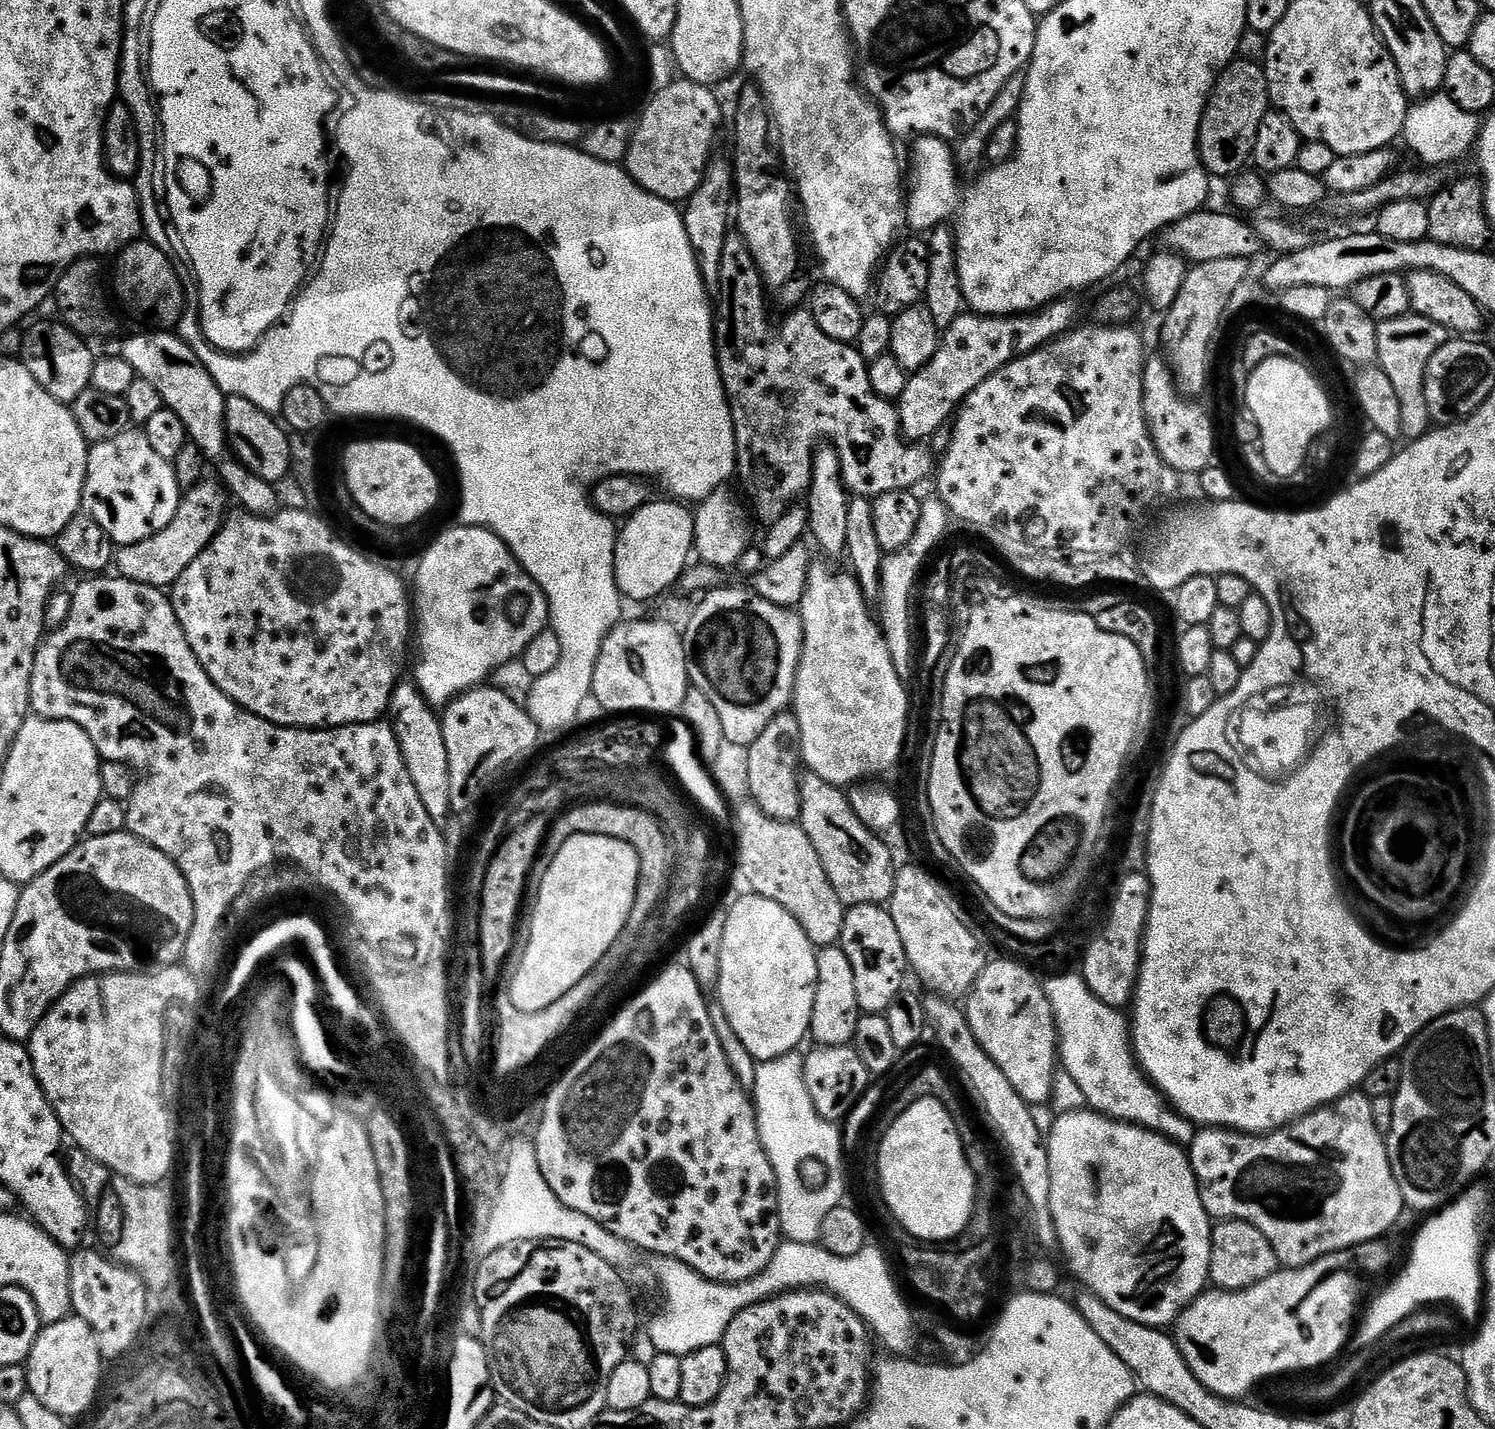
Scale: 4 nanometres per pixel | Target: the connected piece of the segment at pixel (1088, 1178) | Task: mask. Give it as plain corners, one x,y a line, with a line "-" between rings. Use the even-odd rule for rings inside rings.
1081,1110
1078,1112
1061,1112
1055,1117
1052,1129
1046,1132
1048,1147
1048,1165
1050,1166
1050,1196
1049,1206
1052,1211
1052,1221
1056,1227
1056,1239
1058,1252
1064,1255
1068,1268
1084,1283
1083,1287
1094,1295
1110,1310
1122,1314
1139,1324
1145,1324
1147,1328
1167,1329
1175,1325
1180,1313
1205,1291
1209,1283
1208,1271
1210,1270
1210,1250
1212,1249
1213,1221
1208,1212
1202,1206
1199,1198
1199,1190
1194,1178
1194,1170
1191,1162
1185,1158
1186,1152
1179,1144
1173,1144
1157,1132
1149,1132
1146,1128
1140,1128
1137,1124
1123,1124
1120,1120
1111,1120
1109,1116
1102,1116
1099,1112
-
1156,1160
1181,1160
1181,1164
1159,1164

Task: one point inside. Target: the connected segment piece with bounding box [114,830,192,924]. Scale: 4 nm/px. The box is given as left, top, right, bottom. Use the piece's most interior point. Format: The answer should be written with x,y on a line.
142,870

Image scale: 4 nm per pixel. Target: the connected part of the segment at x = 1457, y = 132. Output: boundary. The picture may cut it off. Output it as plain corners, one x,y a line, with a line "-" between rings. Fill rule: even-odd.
1441,90
1409,105
1404,119
1402,141
1404,140
1405,146
1422,161
1432,164
1428,166
1438,168
1441,167
1440,164
1454,162
1467,151
1471,151
1479,125
1479,119
1473,113
1460,108

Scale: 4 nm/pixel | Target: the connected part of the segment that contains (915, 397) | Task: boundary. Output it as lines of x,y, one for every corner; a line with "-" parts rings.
937,348
930,362
909,377
896,401
901,437
911,442
932,435
982,382
980,368
964,366
964,352
941,352

